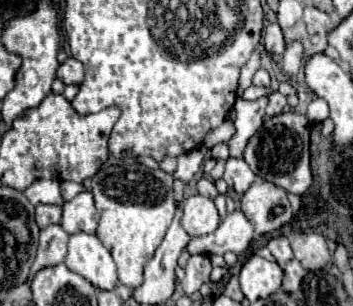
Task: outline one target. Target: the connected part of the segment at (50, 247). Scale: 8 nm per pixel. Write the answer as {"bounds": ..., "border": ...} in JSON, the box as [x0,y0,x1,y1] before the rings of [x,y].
{"bounds":[32,225,68,275],"border":[[[48,225],[40,233],[40,245],[38,245],[38,255],[34,261],[32,275],[38,269],[62,263],[66,257],[66,245],[68,245],[68,233],[60,225]]]}

